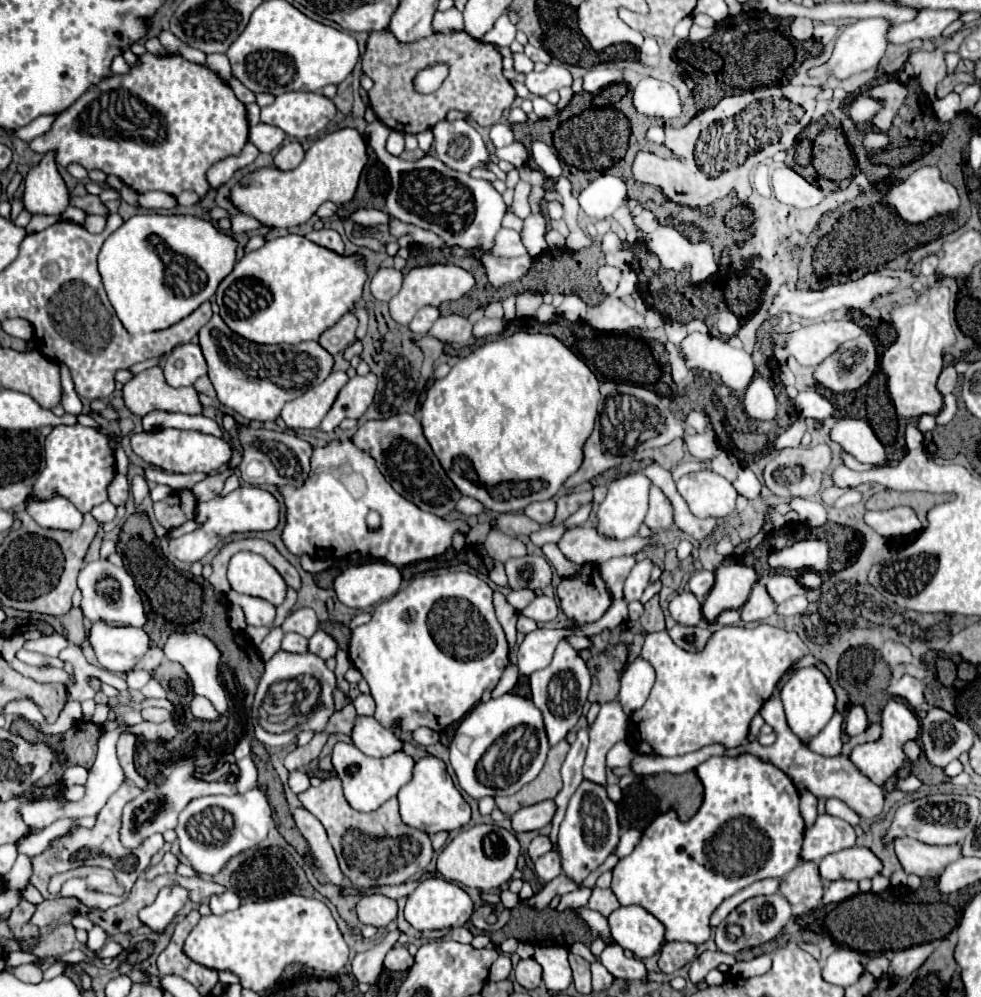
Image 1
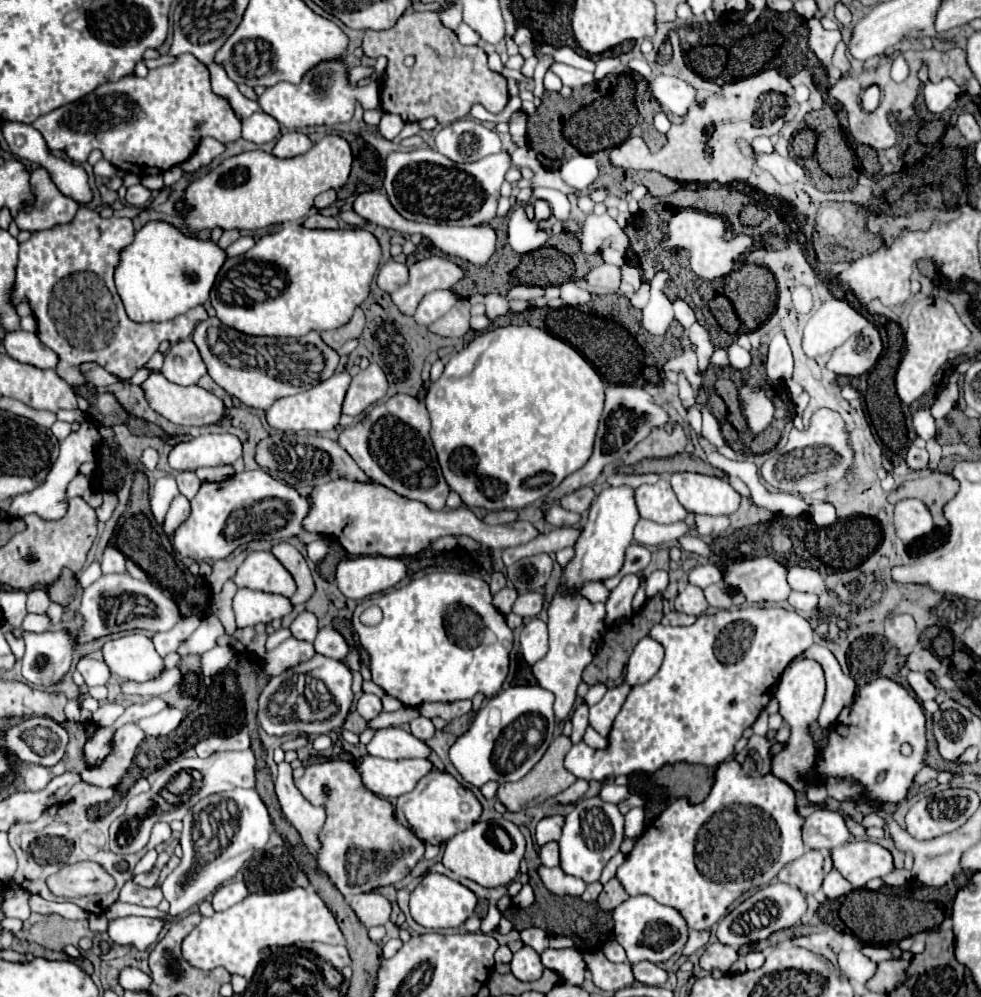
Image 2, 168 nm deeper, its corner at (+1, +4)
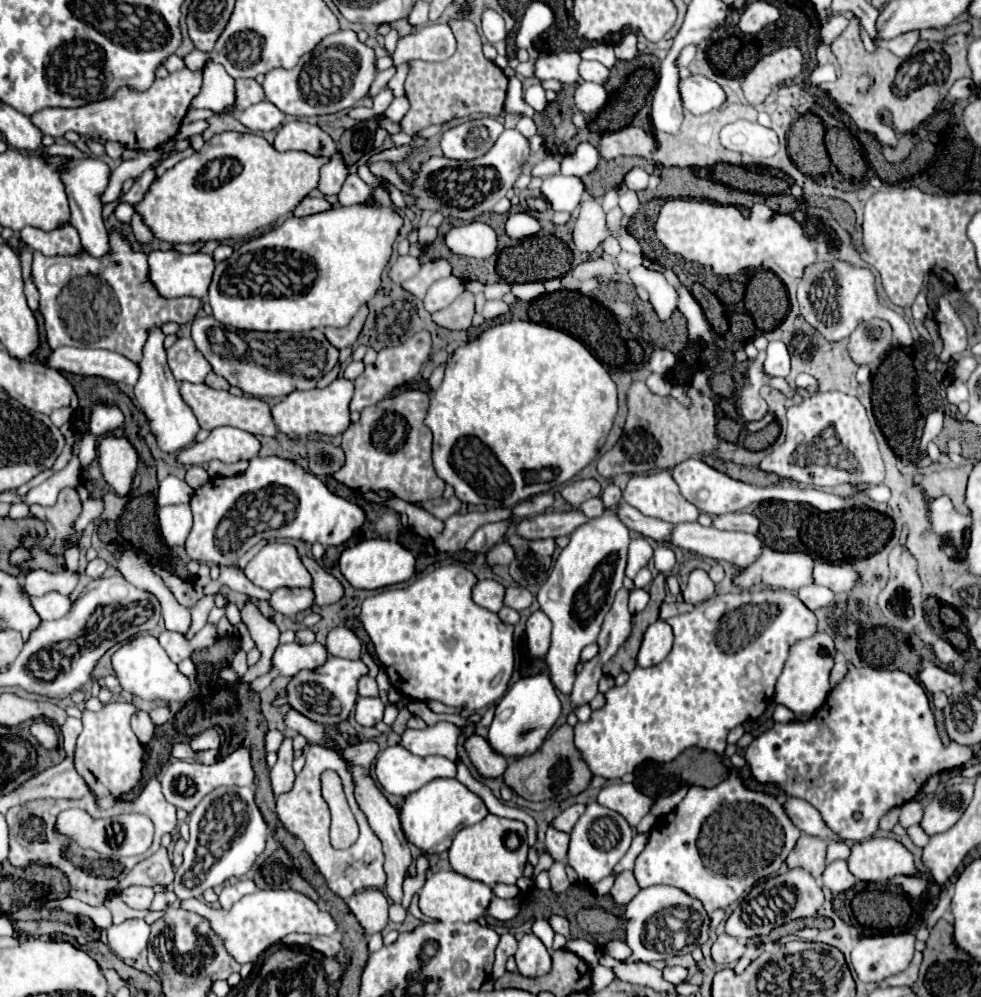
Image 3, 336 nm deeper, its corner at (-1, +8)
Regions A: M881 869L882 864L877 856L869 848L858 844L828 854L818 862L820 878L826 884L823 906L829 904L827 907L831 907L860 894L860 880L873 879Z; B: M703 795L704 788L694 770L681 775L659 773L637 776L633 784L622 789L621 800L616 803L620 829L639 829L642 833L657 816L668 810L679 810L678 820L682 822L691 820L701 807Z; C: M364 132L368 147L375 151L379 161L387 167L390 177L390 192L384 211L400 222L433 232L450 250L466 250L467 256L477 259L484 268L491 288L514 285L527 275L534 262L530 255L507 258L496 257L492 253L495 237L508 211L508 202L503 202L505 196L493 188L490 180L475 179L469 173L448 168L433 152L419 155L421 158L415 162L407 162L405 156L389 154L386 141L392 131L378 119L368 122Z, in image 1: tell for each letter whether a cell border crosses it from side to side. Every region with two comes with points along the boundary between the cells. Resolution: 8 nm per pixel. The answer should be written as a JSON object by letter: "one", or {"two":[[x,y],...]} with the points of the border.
{"A":{"two":[[857,883],[853,879],[839,878],[826,884]]},"B":"one","C":"one"}

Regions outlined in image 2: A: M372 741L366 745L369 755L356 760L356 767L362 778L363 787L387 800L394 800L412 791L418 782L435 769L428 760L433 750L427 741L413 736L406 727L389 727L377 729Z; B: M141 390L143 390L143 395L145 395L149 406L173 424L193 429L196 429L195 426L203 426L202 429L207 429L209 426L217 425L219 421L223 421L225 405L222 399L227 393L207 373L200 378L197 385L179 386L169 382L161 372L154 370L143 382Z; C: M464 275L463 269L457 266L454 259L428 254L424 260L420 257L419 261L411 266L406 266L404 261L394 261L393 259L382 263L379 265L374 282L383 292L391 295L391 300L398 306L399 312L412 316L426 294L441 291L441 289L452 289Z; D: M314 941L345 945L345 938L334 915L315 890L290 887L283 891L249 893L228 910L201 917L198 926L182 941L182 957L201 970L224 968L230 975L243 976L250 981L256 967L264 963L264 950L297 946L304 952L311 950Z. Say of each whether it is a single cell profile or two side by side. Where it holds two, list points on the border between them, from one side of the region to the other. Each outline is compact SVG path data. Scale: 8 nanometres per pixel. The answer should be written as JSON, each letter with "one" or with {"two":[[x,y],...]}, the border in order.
{"A":{"two":[[369,755],[393,759],[413,757],[427,759]]},"B":{"two":[[197,385],[211,391],[221,399]]},"C":{"two":[[409,266],[408,281],[390,294]]},"D":"one"}

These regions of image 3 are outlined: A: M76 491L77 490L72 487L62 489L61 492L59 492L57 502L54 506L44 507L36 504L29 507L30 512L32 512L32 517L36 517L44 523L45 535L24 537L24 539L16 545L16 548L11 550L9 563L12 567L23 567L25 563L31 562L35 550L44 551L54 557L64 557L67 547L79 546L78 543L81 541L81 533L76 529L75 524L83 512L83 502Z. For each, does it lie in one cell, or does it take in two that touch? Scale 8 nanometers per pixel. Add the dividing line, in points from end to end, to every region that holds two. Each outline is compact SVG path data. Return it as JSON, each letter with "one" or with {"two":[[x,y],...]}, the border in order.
{"A":"one"}

